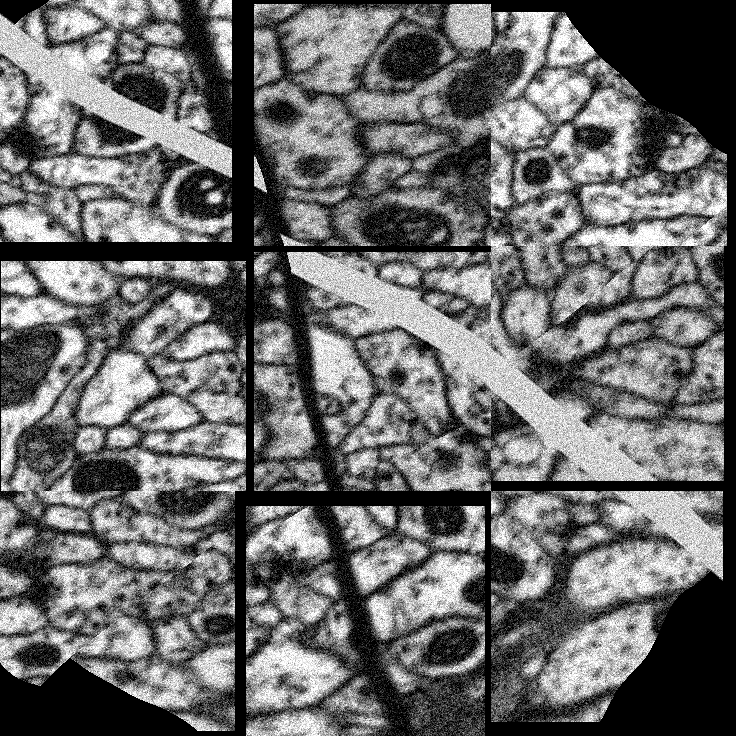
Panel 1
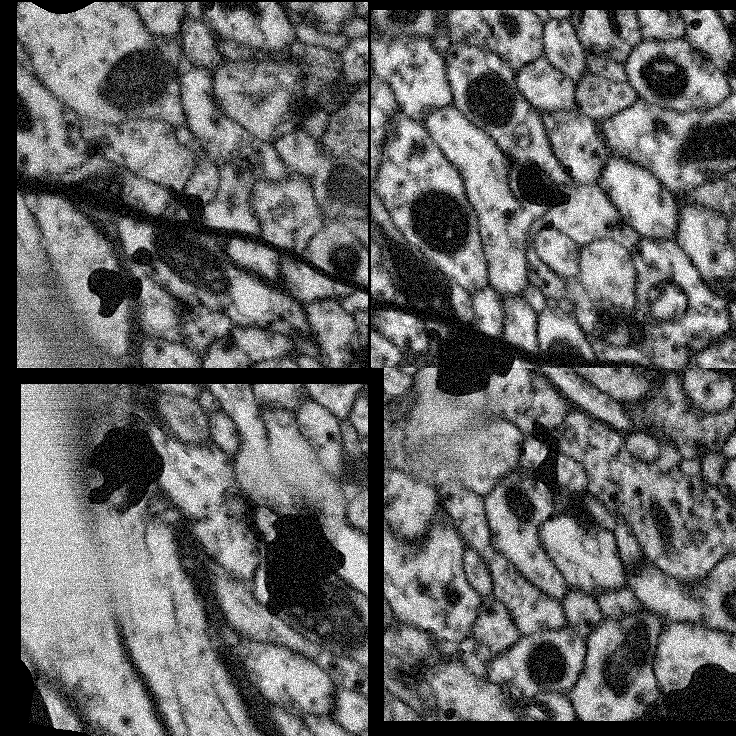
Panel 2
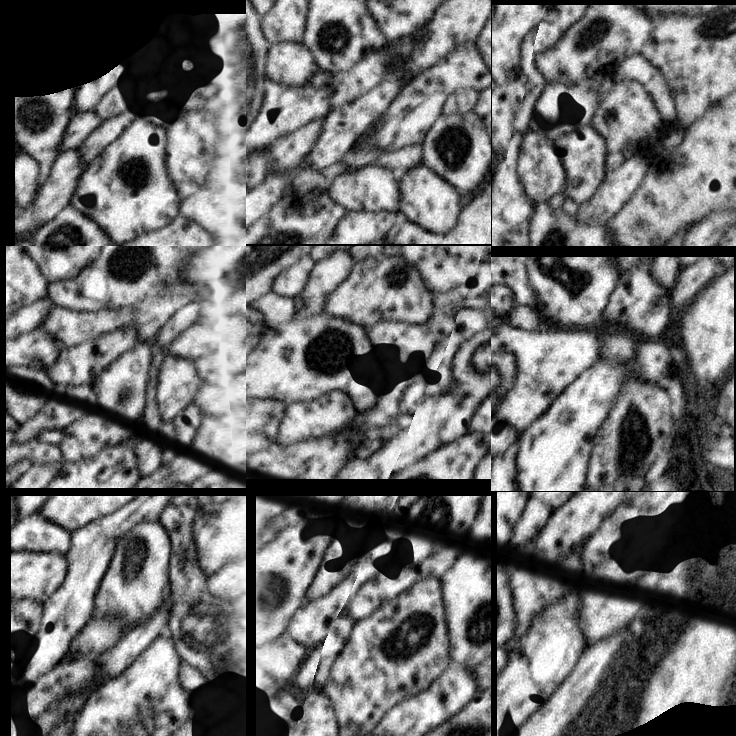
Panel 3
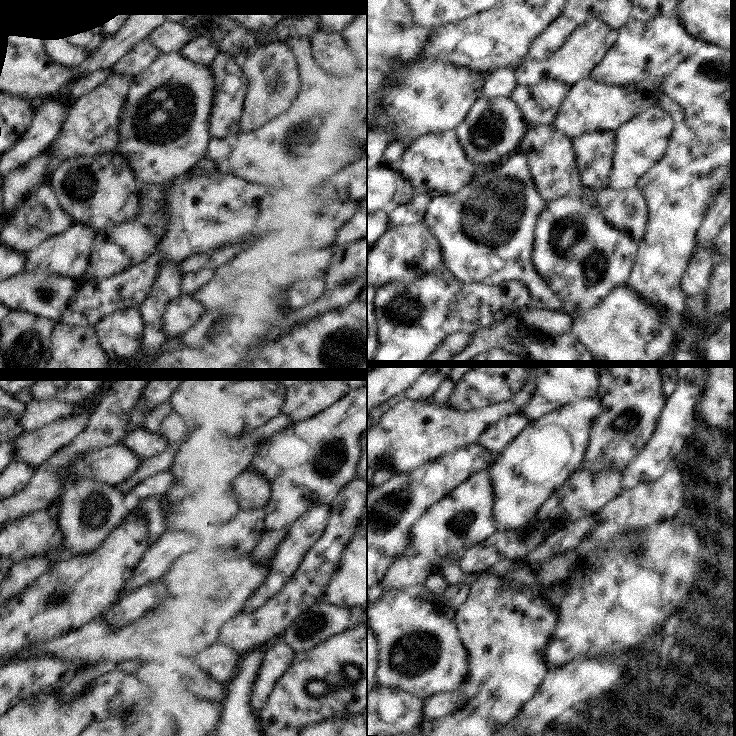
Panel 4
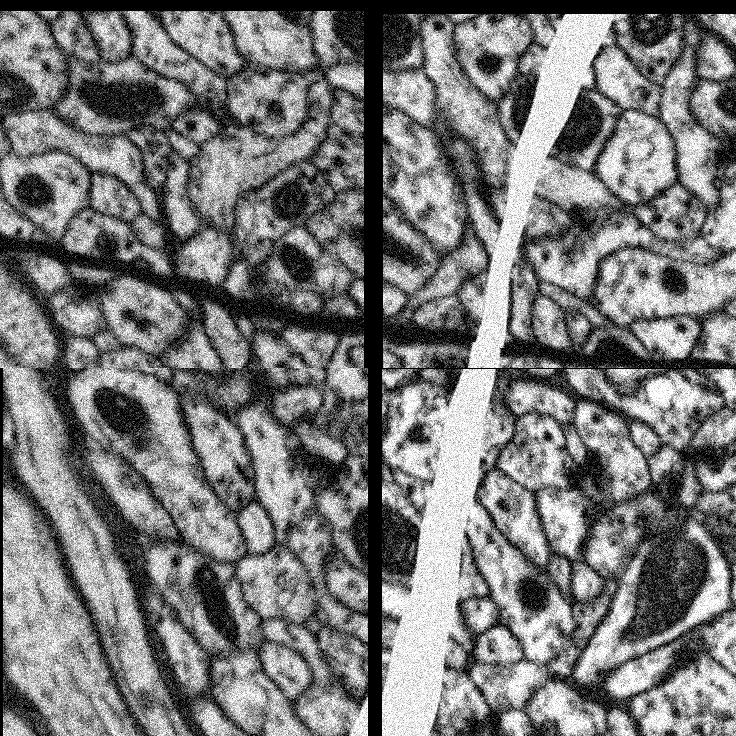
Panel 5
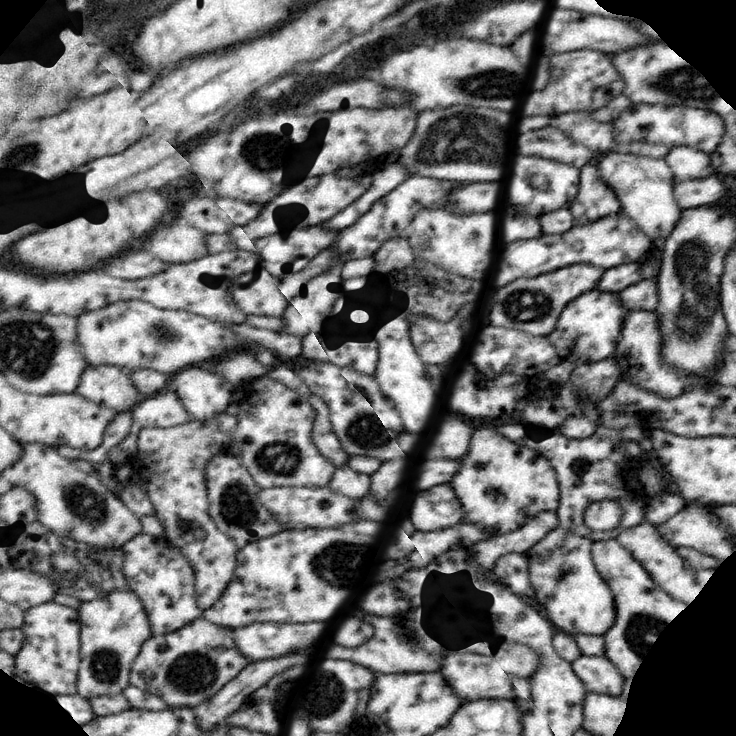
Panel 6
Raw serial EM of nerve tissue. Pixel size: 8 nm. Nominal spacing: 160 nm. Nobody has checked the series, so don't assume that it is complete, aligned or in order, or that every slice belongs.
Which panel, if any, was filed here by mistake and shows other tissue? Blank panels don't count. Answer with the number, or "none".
none

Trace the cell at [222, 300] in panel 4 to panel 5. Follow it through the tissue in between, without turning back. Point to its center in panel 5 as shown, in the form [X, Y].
[351, 229]

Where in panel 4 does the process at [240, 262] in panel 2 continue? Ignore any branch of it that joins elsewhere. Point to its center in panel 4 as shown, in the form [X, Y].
[436, 165]

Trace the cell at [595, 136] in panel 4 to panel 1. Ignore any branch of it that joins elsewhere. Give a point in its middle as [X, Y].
[651, 370]

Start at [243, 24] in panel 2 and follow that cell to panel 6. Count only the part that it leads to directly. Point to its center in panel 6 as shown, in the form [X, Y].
[21, 587]

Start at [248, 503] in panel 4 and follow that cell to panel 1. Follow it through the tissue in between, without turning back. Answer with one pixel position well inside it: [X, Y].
[164, 413]

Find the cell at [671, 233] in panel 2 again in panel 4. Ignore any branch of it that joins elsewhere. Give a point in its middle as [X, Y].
[165, 130]

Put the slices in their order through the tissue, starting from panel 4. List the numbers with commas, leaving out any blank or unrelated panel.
4, 3, 1, 5, 6, 2

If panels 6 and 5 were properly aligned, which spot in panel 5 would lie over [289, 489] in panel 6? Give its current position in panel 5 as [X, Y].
[316, 246]

